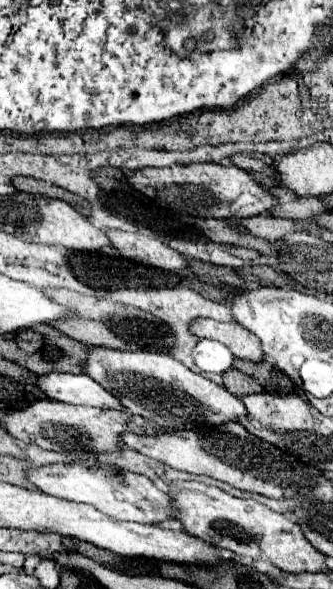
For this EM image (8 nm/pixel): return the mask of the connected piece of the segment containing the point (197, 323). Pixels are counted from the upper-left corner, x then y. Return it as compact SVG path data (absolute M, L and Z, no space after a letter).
M199 317L199 319L191 321L189 331L197 337L215 339L215 341L227 345L231 349L231 353L239 359L245 359L245 361L263 359L263 351L261 351L261 343L259 343L257 335L247 331L239 323L223 323L223 321Z

